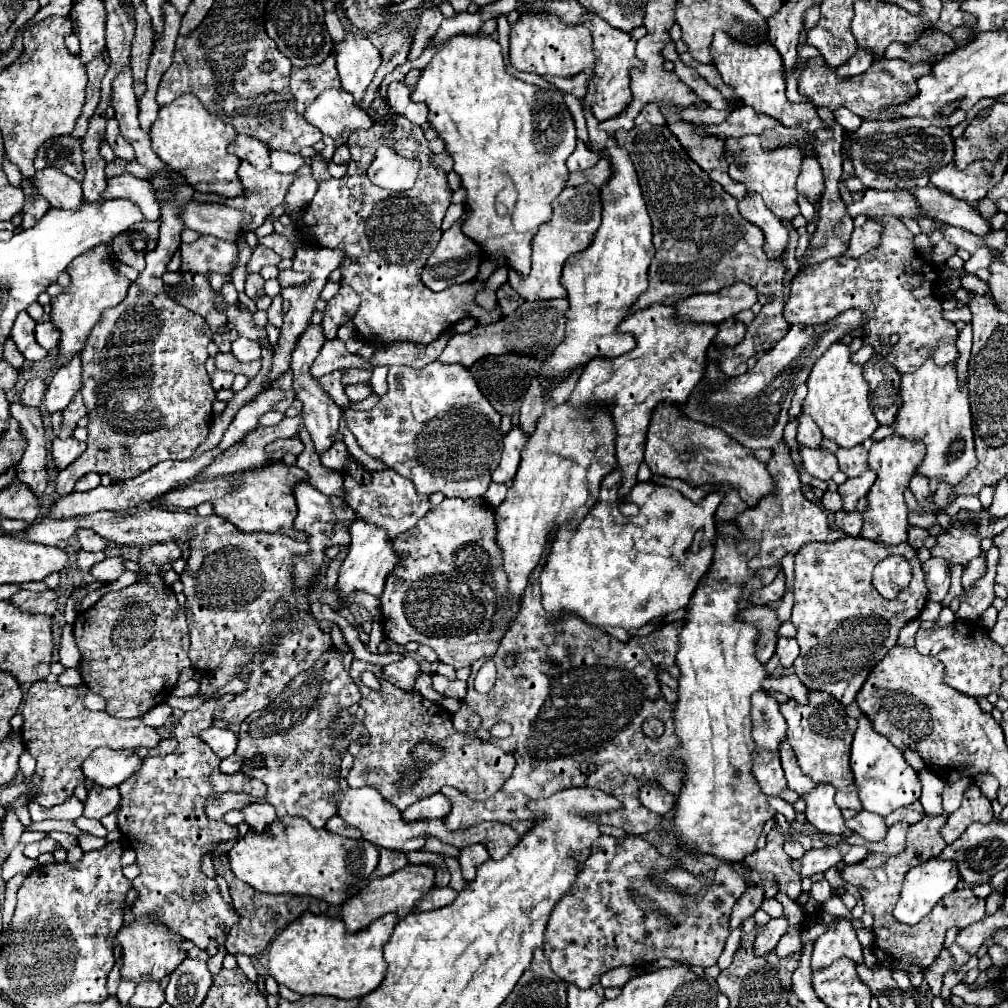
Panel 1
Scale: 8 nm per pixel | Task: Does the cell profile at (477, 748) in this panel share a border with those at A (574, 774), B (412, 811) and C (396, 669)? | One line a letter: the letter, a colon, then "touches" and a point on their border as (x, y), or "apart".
A: touches (495, 745)
B: touches (419, 800)
C: touches (395, 684)

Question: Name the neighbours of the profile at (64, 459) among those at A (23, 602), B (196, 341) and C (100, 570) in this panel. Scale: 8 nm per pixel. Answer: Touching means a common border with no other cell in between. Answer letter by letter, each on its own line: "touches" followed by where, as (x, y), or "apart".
A: apart
B: touches (77, 458)
C: apart

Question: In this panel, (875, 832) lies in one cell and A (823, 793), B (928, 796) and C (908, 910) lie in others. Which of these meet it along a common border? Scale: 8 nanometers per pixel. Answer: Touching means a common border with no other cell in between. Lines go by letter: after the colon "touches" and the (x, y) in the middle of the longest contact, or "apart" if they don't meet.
A: touches (848, 827)
B: apart
C: apart

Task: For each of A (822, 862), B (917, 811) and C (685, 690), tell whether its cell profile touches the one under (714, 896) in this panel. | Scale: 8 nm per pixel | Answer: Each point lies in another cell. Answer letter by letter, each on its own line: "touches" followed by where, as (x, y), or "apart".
A: apart
B: apart
C: touches (707, 854)

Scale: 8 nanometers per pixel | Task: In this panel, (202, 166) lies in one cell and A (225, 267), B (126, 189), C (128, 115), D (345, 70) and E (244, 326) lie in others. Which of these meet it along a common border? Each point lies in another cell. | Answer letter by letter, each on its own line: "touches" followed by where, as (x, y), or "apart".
A: apart
B: apart
C: touches (153, 149)
D: apart
E: apart

